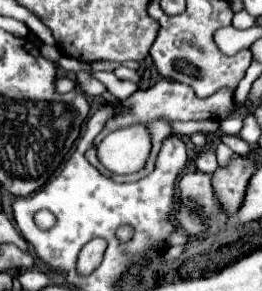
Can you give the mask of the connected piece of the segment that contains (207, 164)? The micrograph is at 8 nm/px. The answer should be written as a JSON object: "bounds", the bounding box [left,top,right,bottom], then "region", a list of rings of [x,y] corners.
{"bounds":[196,150,218,174],"region":[[[206,150],[206,152],[202,152],[202,154],[196,158],[196,168],[198,168],[200,172],[208,172],[208,174],[212,174],[212,172],[218,168],[216,152],[214,152],[214,150]]]}

